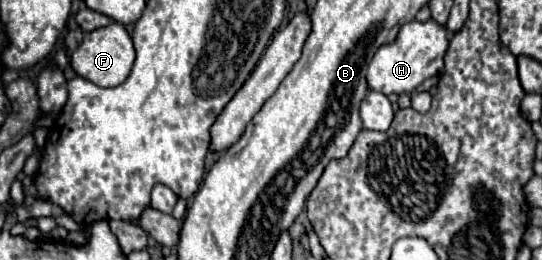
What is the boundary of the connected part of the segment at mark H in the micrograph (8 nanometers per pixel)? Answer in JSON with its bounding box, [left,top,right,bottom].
[368,20,448,96]

